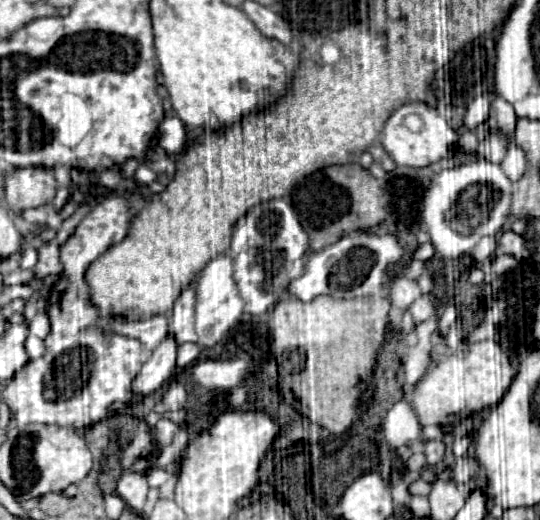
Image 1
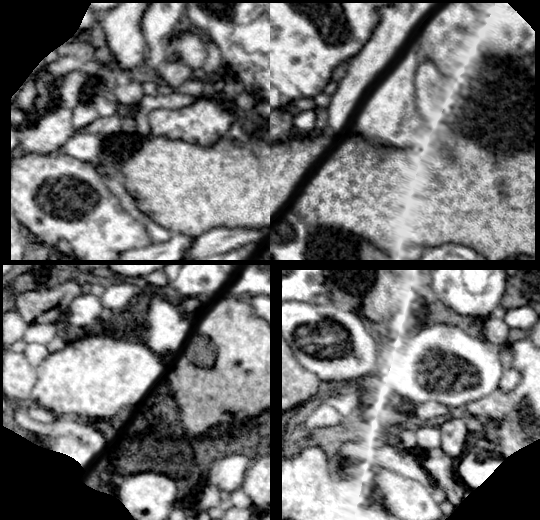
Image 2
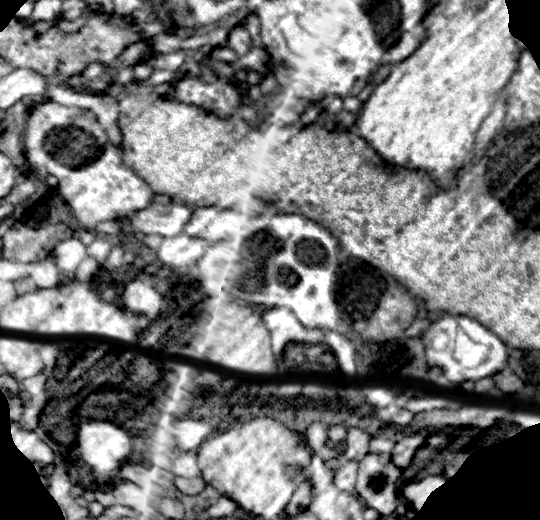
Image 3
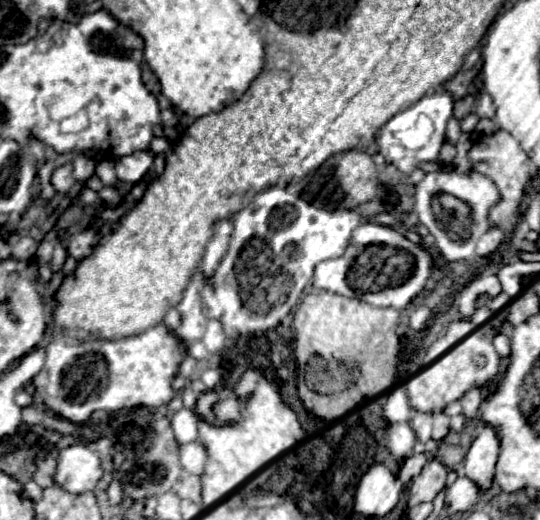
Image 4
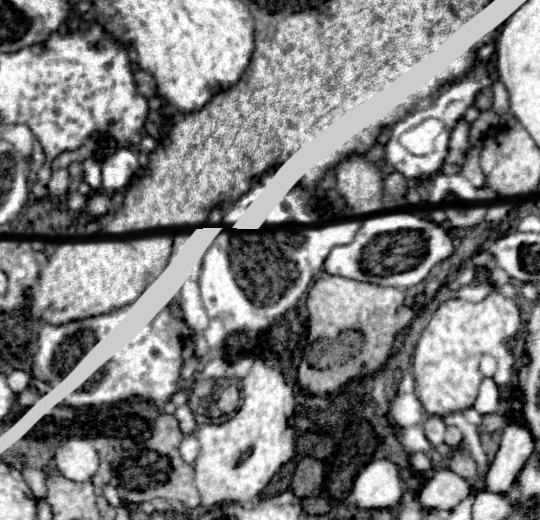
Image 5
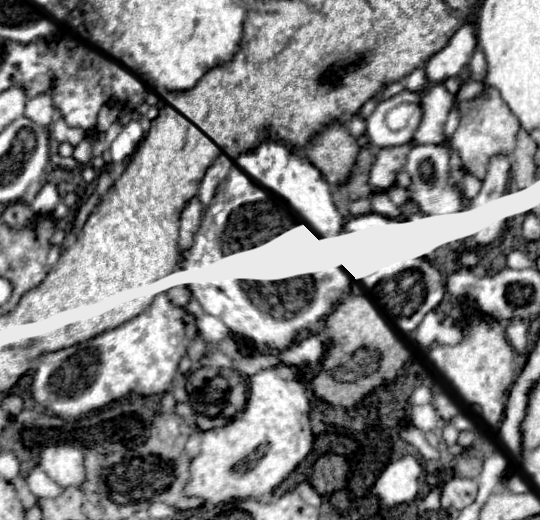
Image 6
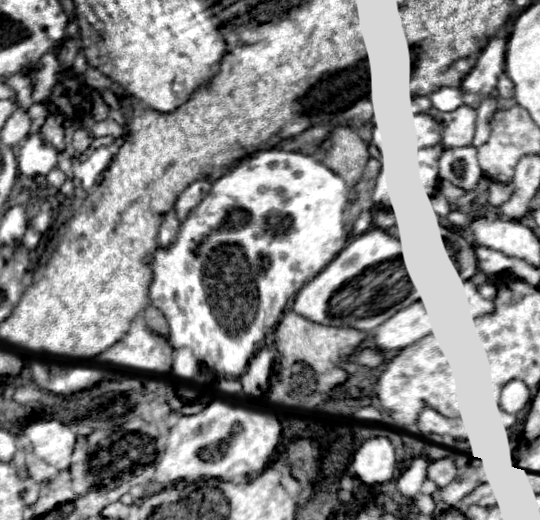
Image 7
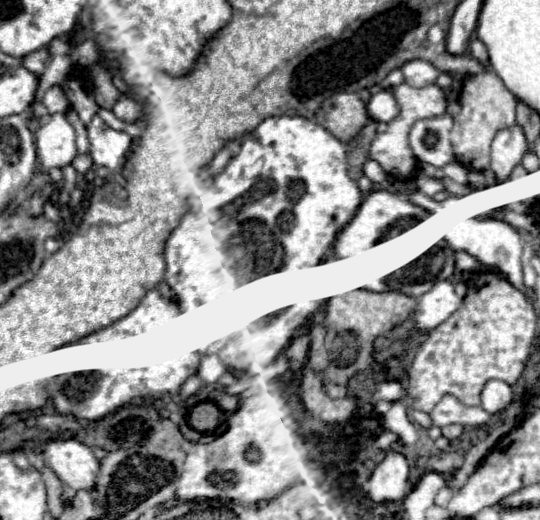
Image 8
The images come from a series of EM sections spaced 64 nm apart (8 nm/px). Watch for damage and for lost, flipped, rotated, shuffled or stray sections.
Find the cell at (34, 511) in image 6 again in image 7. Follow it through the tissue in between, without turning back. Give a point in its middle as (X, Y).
(32, 488)

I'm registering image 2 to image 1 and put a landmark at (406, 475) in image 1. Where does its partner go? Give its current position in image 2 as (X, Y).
(193, 511)

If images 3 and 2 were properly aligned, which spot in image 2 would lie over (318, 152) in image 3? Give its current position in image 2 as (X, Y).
(298, 154)

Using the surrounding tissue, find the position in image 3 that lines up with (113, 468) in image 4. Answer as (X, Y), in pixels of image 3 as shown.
(6, 205)

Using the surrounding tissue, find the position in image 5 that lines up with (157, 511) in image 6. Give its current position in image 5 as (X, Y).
(161, 504)

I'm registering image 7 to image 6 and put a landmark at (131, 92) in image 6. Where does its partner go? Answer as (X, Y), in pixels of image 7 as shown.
(102, 123)

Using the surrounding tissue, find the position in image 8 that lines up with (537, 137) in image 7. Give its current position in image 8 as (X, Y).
(511, 114)

